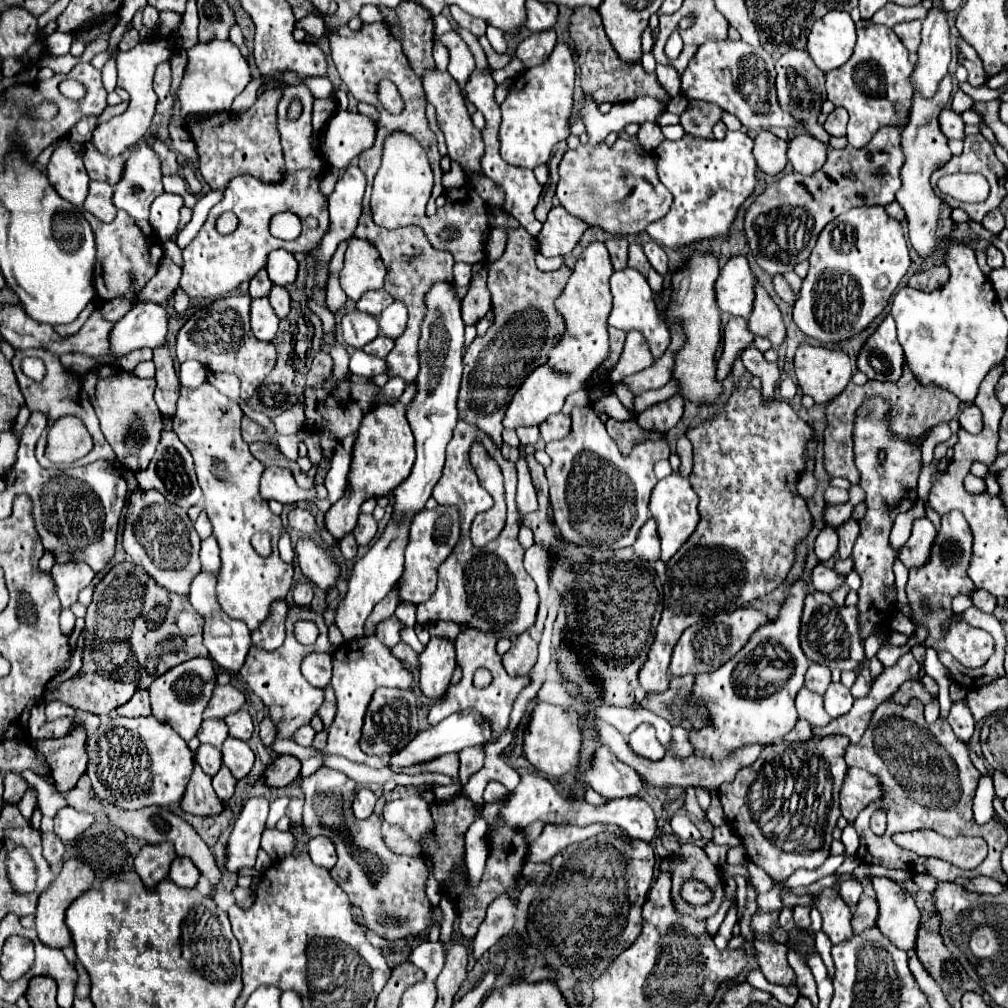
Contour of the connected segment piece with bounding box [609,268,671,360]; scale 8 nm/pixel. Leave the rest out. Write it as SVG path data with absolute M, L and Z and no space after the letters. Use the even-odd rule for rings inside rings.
M633 268L613 272L613 276L611 276L611 294L613 294L613 310L609 314L609 326L619 328L623 332L639 330L645 336L653 358L659 360L665 354L665 350L671 342L671 334L665 318L661 318L659 312L657 312L653 292L651 292L645 276L639 274L637 270L633 270Z

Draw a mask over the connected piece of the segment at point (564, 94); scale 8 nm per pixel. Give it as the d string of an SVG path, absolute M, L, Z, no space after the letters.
M557 44L551 58L539 66L533 66L513 80L505 102L501 104L501 158L513 166L535 168L539 164L547 164L551 158L551 150L557 142L569 138L571 114L573 114L573 82L575 82L575 62L569 44Z

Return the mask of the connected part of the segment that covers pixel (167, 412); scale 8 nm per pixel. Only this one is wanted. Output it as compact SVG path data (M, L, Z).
M161 346L161 350L155 350L153 362L157 366L157 390L155 390L155 402L161 410L161 414L171 420L175 416L175 406L179 400L179 378L173 368L173 358L169 352L169 346Z

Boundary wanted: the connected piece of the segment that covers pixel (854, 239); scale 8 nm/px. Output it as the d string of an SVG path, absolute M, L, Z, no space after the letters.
M859 206L837 216L823 228L817 246L809 256L809 264L809 274L799 290L799 300L793 306L793 322L803 334L817 340L821 346L831 348L863 332L883 312L891 294L907 274L911 260L901 224L887 216L883 206Z

